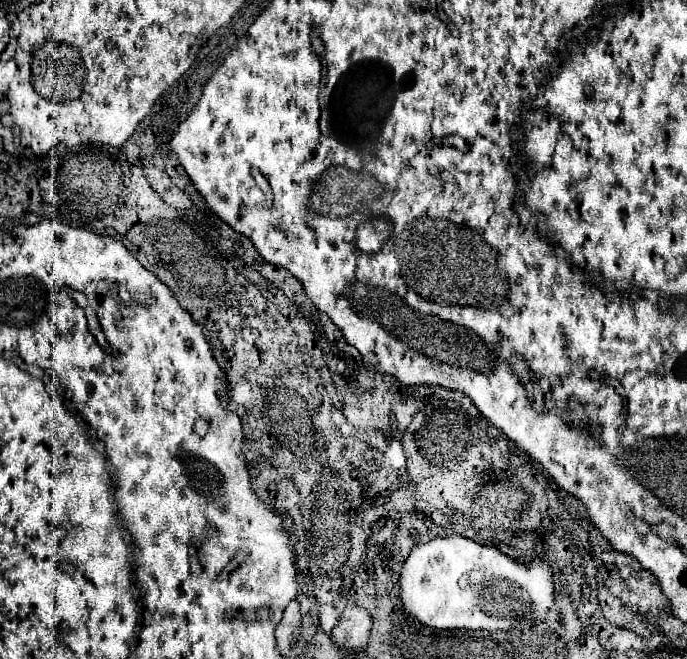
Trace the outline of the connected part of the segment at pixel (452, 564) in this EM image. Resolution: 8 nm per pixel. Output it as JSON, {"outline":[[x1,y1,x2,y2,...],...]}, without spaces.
{"outline":[[463,536,433,538,427,544,419,544,411,550,409,558,403,564,399,576,399,600,401,612,407,618,421,622,433,630,513,630,515,616,525,614,525,610,535,610,535,620,547,618,547,610,555,600,555,586,551,580,551,568,543,560,533,560,531,564,517,564,501,550,493,546,479,546,477,542]]}

